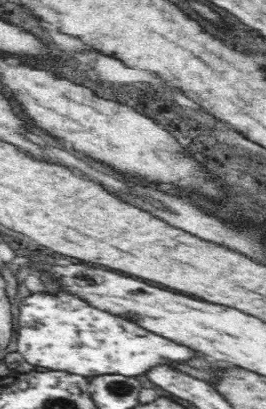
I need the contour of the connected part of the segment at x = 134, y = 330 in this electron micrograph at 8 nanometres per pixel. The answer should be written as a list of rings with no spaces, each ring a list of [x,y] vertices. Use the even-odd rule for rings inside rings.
[[[35,292],[31,296],[27,296],[25,300],[21,300],[19,304],[19,342],[17,342],[17,352],[27,360],[27,363],[34,367],[43,367],[49,370],[65,371],[71,374],[78,374],[84,377],[96,377],[99,375],[121,375],[123,376],[139,376],[139,374],[145,374],[149,372],[151,368],[155,366],[173,366],[173,364],[185,364],[189,358],[193,358],[195,352],[189,352],[189,348],[181,348],[179,344],[173,344],[171,340],[165,340],[159,335],[155,335],[152,332],[143,330],[143,327],[137,328],[137,324],[129,324],[129,320],[117,319],[113,315],[107,312],[98,311],[98,308],[91,308],[91,306],[83,303],[82,300],[75,299],[71,295],[60,292],[57,294],[48,294],[47,292]]]

